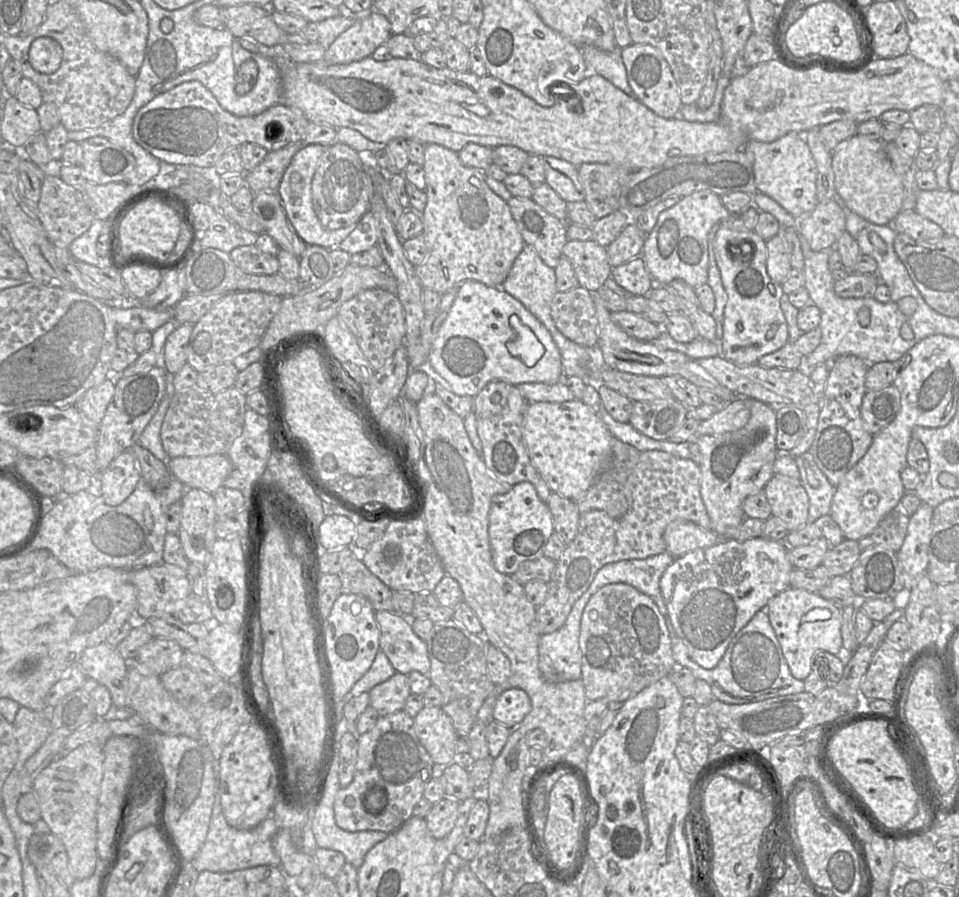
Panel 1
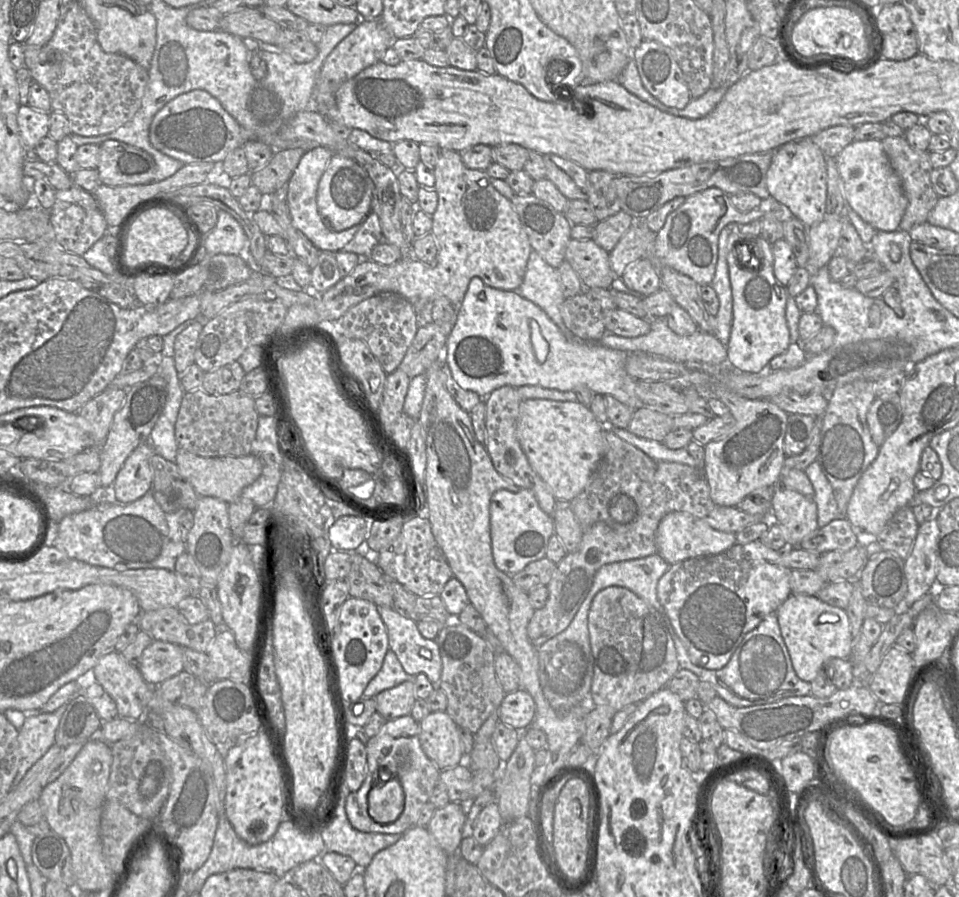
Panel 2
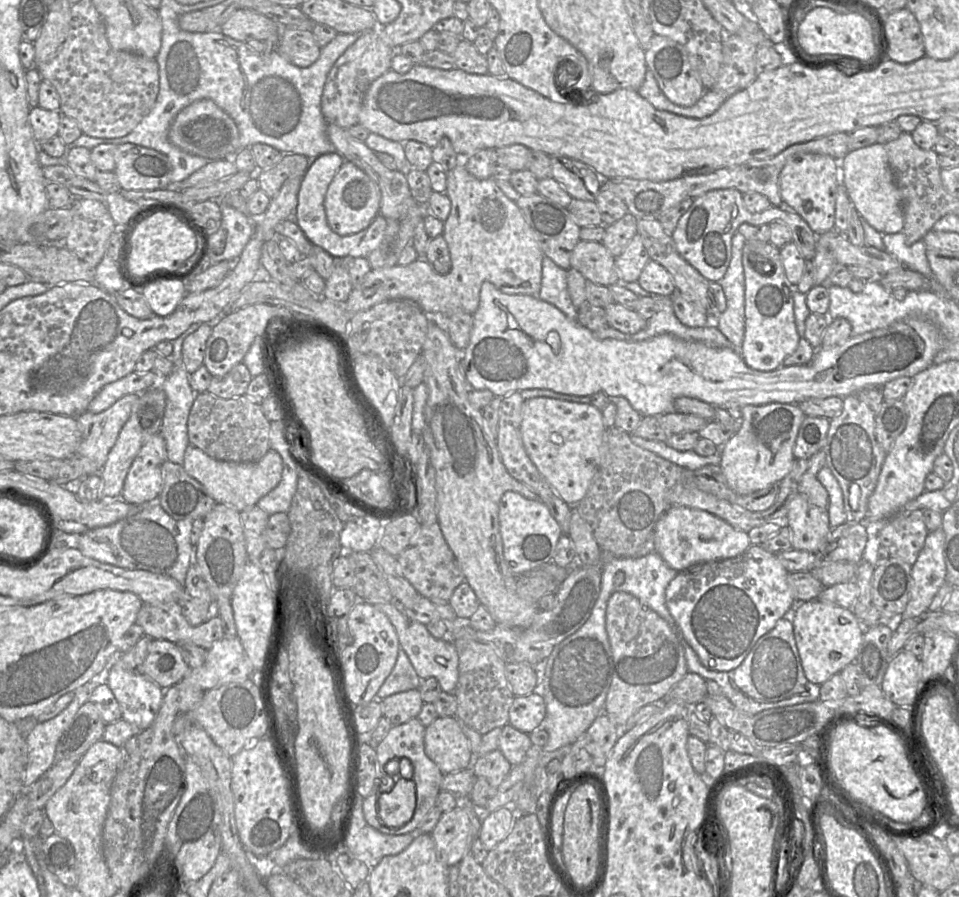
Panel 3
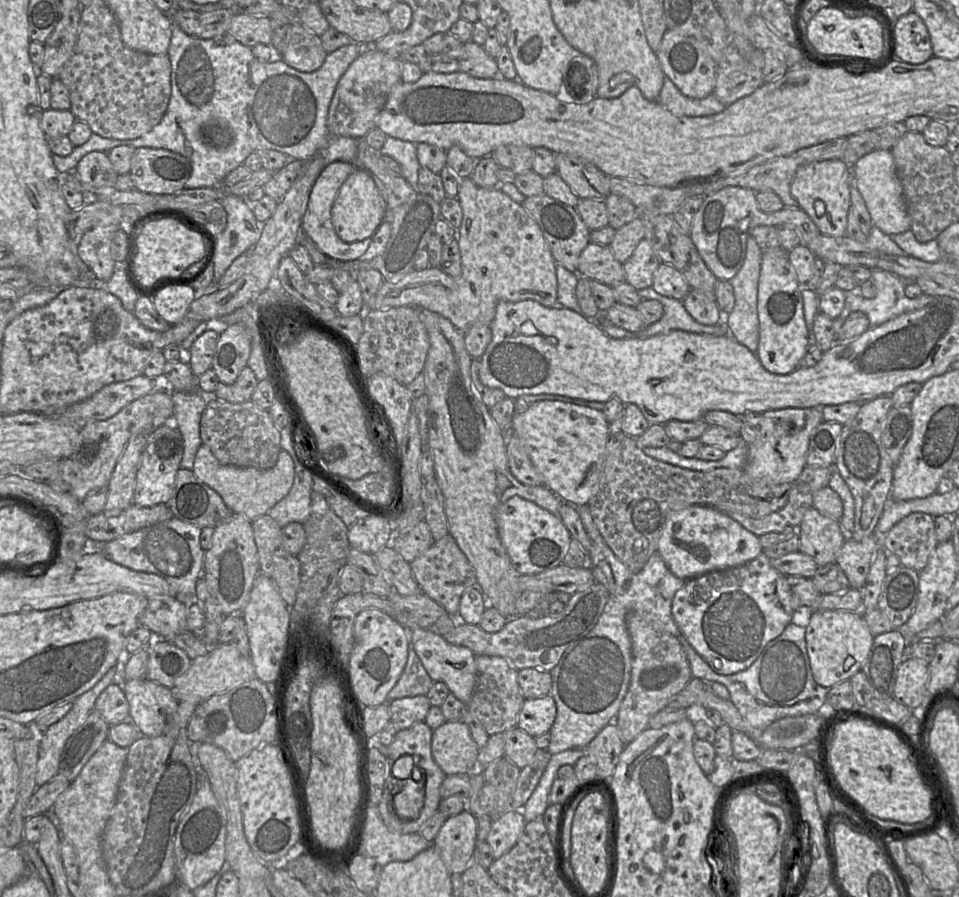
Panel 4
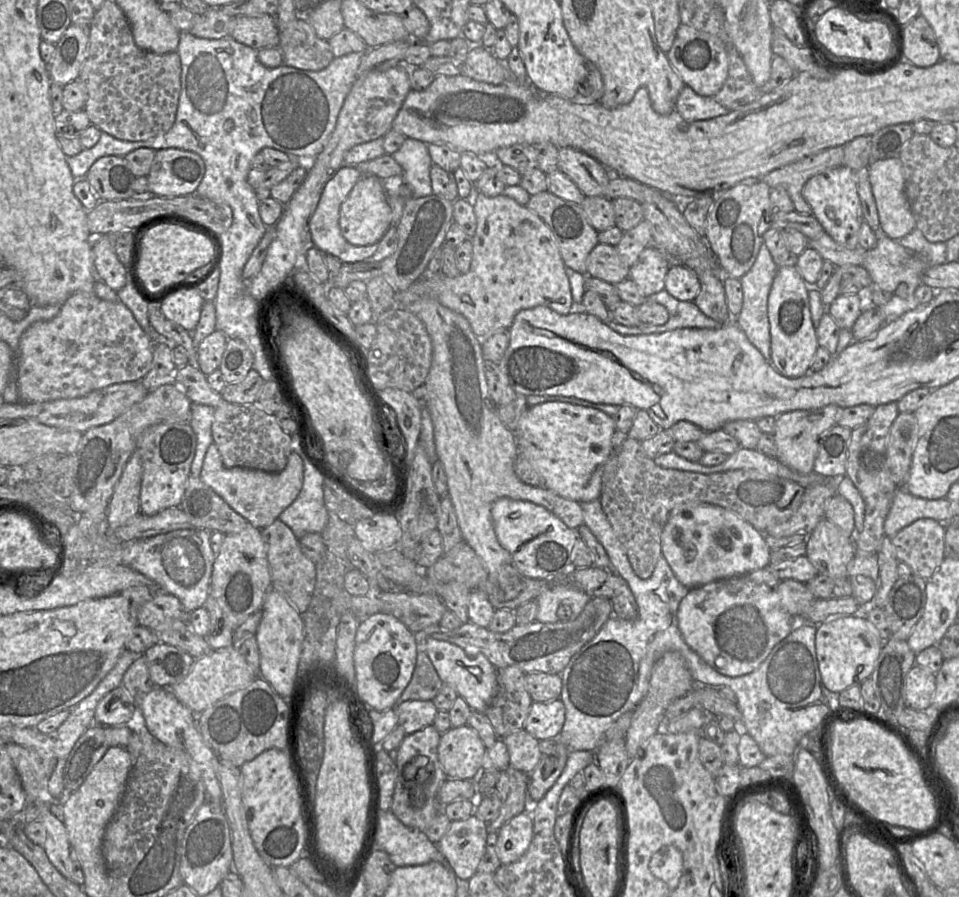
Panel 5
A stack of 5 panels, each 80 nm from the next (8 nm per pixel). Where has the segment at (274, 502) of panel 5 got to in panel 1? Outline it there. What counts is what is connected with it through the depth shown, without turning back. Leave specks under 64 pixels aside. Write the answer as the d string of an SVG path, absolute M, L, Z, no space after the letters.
M226 454L175 457L168 463L172 476L187 489L201 489L213 494L233 470Z

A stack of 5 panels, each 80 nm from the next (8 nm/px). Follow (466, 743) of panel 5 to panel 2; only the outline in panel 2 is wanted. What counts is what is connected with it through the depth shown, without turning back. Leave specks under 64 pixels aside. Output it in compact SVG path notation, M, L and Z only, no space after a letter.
M431 712L421 720L419 739L424 753L440 770L459 765L464 754L459 726L446 712Z

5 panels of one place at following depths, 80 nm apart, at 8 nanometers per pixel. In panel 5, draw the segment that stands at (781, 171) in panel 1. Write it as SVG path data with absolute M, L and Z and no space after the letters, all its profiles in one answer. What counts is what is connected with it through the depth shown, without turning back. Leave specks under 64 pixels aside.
M841 165L819 173L805 183L802 195L812 209L812 215L832 239L849 249L860 247L858 232L863 222L863 217L857 191L857 175L854 170Z

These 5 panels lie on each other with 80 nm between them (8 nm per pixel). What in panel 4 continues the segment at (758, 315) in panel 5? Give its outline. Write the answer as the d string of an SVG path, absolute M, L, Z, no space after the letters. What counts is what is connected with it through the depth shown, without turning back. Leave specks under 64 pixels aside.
M749 237L741 269L729 280L733 286L735 305L727 314L726 325L731 335L751 352L759 345L759 319L757 313L758 282L762 250L754 238Z

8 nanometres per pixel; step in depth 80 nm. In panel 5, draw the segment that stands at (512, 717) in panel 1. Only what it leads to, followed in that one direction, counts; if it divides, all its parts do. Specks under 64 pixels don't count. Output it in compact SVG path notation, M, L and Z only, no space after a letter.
M560 699L533 702L524 730L538 740L556 738L565 722L565 706Z

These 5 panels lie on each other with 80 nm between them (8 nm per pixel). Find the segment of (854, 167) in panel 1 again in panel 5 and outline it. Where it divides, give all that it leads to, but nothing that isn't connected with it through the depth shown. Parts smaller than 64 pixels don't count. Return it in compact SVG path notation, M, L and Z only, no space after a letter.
M899 158L870 163L869 180L875 198L880 227L892 239L900 239L915 228L915 217L905 194L905 180Z

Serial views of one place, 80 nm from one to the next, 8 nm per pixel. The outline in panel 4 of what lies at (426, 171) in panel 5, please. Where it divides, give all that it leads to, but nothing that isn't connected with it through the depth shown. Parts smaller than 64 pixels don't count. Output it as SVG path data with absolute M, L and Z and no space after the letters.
M387 137L379 153L395 159L401 166L402 176L416 188L418 172L421 168L417 159L417 144L392 137Z

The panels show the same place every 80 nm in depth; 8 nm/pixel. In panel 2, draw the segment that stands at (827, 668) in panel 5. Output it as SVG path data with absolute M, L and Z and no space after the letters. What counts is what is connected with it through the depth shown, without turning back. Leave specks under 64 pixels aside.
M792 593L775 614L792 666L801 680L812 682L828 659L849 658L853 637L845 609L825 603L815 595Z

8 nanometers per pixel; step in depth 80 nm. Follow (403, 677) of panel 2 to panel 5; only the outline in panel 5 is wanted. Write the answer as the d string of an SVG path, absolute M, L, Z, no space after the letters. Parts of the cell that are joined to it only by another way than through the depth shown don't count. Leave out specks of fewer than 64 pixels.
M424 640L417 644L416 664L411 679L399 697L399 703L412 700L432 701L441 689L439 678L424 652Z

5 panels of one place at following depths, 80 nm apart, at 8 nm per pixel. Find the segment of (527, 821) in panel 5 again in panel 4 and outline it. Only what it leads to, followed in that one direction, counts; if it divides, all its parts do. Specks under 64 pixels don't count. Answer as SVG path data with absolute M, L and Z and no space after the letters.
M522 810L508 811L492 822L486 842L495 859L503 856L517 843L526 822Z

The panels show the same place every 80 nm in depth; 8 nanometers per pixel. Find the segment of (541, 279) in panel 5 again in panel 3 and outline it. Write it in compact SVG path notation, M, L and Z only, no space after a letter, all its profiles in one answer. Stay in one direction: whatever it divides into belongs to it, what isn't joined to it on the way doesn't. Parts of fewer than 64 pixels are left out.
M463 164L447 171L445 194L451 201L451 211L444 221L442 237L446 240L450 252L450 271L447 274L440 274L424 258L405 266L372 268L359 284L354 285L348 299L343 303L348 311L365 311L385 301L409 299L427 313L464 312L473 315L479 306L480 290L484 282L490 282L504 294L538 297L544 254L516 202L501 191L494 179L478 179L471 175Z

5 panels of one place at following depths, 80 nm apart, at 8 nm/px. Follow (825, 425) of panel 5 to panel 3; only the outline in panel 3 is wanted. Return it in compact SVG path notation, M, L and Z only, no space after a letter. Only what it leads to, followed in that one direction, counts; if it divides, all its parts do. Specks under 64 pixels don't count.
M769 403L739 408L742 425L739 431L719 448L719 466L727 485L741 495L779 483L790 473L795 460L793 449L805 413L796 404Z

